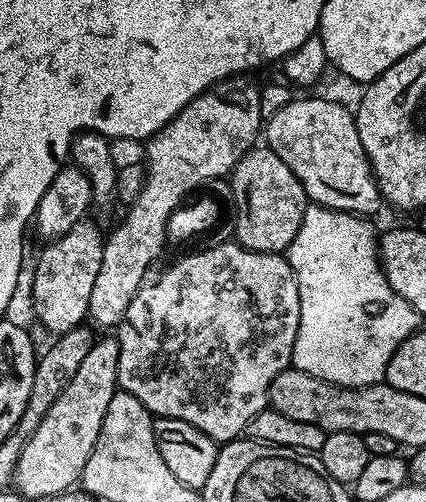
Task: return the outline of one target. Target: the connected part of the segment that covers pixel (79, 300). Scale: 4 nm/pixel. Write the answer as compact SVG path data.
M82 220L74 224L63 236L52 239L49 246L37 258L37 267L33 270L33 308L38 320L55 336L65 334L74 327L82 325L88 317L91 291L95 276L99 272L99 264L103 264L103 248L106 235L90 220Z

